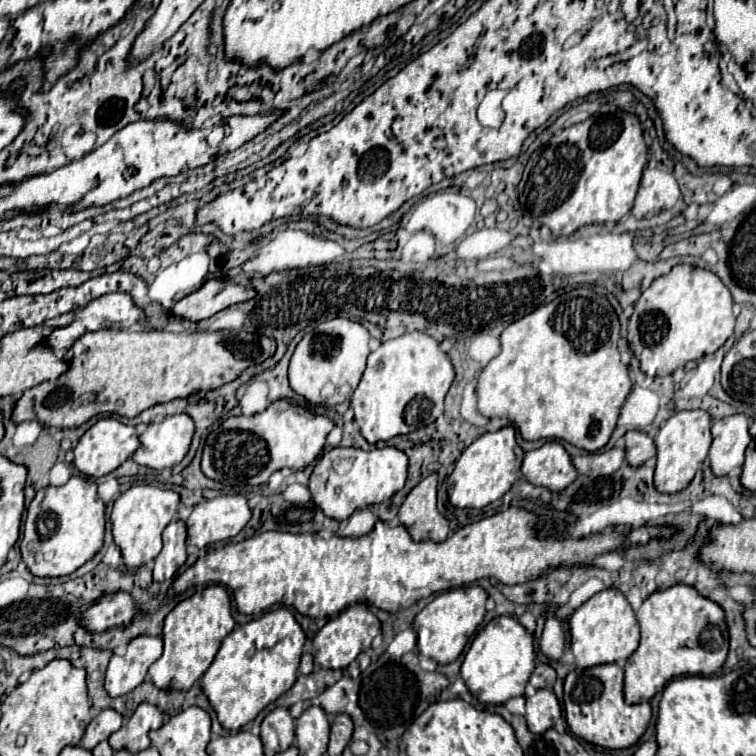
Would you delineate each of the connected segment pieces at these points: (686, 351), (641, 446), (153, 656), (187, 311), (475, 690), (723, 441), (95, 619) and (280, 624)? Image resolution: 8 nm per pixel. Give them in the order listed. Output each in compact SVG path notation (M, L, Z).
M677 264L667 276L659 276L635 302L629 318L627 340L647 376L667 376L687 362L717 352L733 336L733 298L727 286L711 270Z
M629 430L625 434L625 452L627 452L627 462L631 466L641 466L645 460L657 454L657 448L653 438L647 432Z
M137 636L129 642L123 656L113 654L105 674L105 690L111 698L125 696L137 688L145 676L147 668L161 656L163 642L159 636Z
M209 280L205 286L185 298L181 298L173 308L171 316L189 320L189 322L199 322L205 320L219 310L243 302L247 298L253 298L255 292L249 286L229 286L223 280Z
M497 616L485 624L471 642L461 664L461 678L469 692L485 704L503 704L513 696L523 696L529 674L535 668L533 634L529 634L513 616Z
M733 414L717 420L711 426L713 444L709 450L711 470L715 476L729 474L735 466L743 466L745 450L751 442L749 418L745 414Z
M117 592L115 596L99 598L85 614L81 624L91 632L103 632L119 624L131 624L135 614L135 604L127 592Z
M285 606L241 624L225 636L215 660L201 678L201 688L223 728L239 730L293 686L303 642L305 632Z

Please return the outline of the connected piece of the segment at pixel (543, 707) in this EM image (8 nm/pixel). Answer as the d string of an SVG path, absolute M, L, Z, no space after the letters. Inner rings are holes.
M549 688L537 690L531 698L527 698L525 720L527 720L529 730L533 730L535 734L543 734L545 730L553 728L559 716L561 716L561 706L553 690Z

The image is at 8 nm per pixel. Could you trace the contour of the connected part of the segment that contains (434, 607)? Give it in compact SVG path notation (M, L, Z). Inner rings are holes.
M479 584L441 592L413 620L419 652L427 658L433 658L439 664L453 662L463 652L465 644L475 636L479 624L483 622L485 600L487 600L487 592Z

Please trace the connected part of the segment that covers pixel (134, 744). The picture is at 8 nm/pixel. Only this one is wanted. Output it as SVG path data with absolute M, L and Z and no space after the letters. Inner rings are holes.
M139 704L133 716L115 734L109 736L109 746L113 750L129 750L133 754L149 746L149 730L157 730L163 724L163 714L153 704Z

